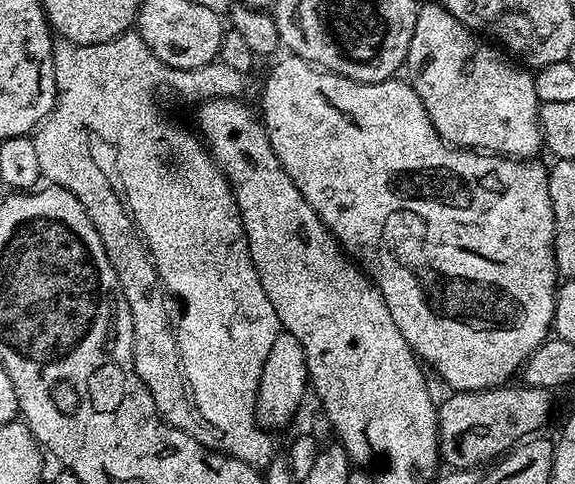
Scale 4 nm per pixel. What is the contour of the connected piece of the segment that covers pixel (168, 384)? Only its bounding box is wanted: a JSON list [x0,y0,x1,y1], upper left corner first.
[34,32,281,468]

